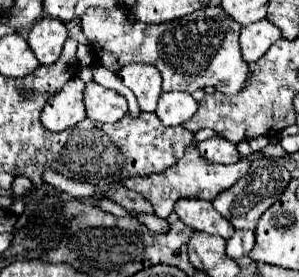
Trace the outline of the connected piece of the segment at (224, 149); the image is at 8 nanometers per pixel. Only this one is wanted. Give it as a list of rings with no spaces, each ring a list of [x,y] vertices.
[[[212,137],[212,139],[200,141],[196,147],[198,147],[200,157],[208,163],[236,163],[240,159],[236,145],[230,143],[228,139]]]

